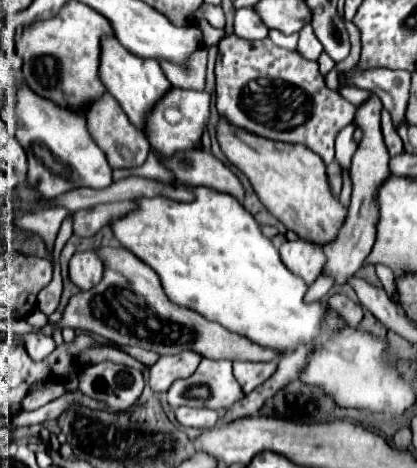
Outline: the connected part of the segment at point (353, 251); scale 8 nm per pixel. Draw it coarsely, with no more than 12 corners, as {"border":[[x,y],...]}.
{"border":[[381,100],[355,112],[363,138],[351,160],[351,206],[339,240],[325,246],[337,284],[373,248],[377,192],[389,180]]}

